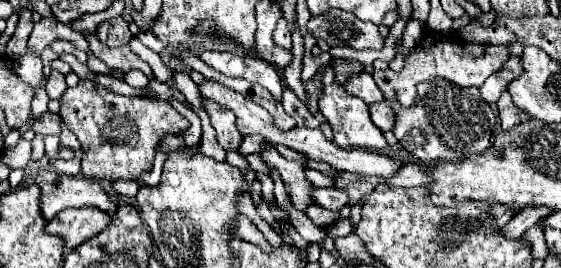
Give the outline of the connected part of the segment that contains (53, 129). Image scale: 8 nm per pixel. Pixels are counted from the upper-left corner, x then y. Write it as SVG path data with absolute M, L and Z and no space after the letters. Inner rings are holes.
M45 112L43 114L43 118L37 122L37 120L33 120L31 122L31 128L35 130L35 132L41 132L41 134L53 134L53 136L61 136L61 122L63 122L63 118L59 116L59 114L53 114L53 112Z

